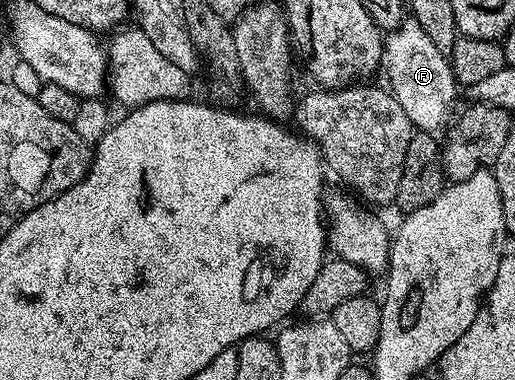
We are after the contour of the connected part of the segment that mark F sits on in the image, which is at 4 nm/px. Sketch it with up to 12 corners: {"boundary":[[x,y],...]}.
{"boundary":[[416,20],[385,37],[388,86],[417,131],[449,123],[449,57]]}

